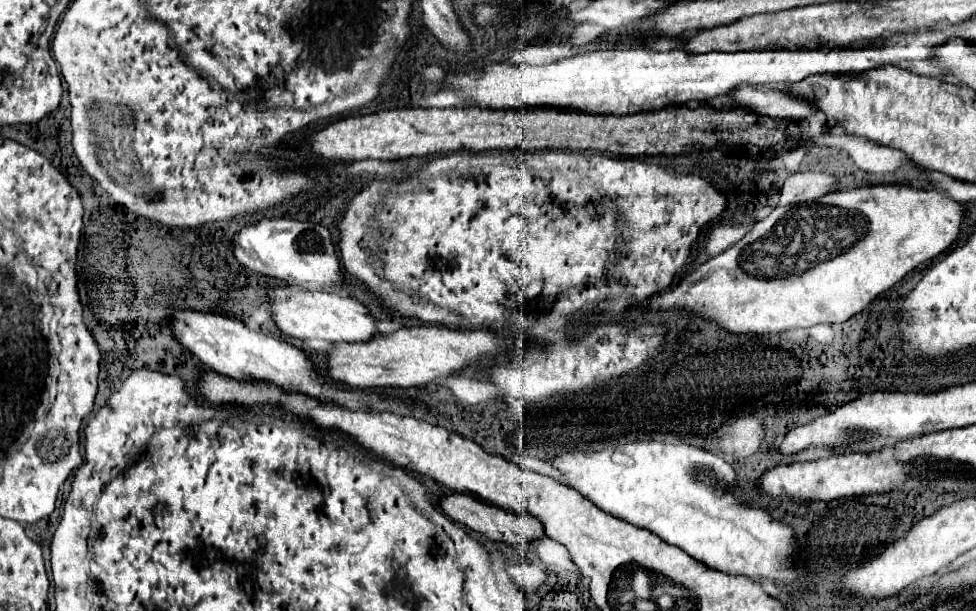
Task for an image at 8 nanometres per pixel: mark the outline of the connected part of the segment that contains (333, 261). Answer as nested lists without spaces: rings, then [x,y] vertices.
[[[282,217],[282,219],[260,219],[256,223],[250,223],[232,237],[232,253],[246,269],[280,281],[294,279],[296,285],[308,291],[330,289],[342,279],[340,259],[332,235],[328,233],[326,227],[308,221]]]

